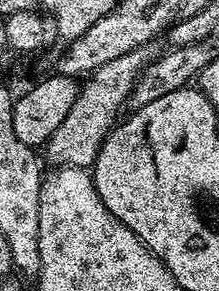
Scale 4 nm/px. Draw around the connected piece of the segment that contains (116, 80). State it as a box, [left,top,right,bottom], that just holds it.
[44,42,160,169]

